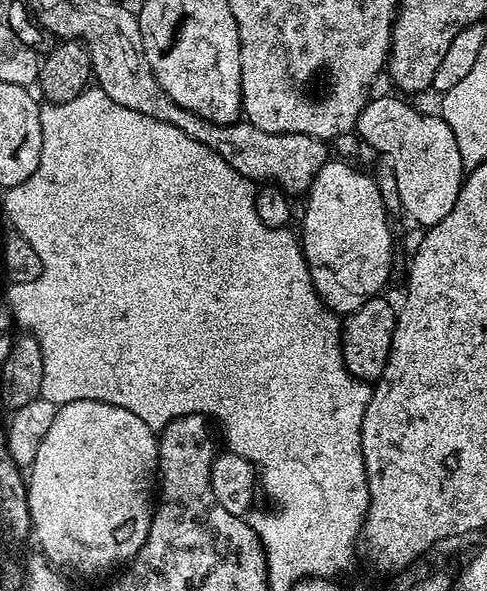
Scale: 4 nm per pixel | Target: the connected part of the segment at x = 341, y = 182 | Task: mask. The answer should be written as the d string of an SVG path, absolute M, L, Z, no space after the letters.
M327 161L321 172L314 177L306 200L307 214L302 218L300 245L306 259L306 268L310 272L310 280L325 309L338 316L349 316L370 298L383 293L382 285L390 278L390 253L394 246L396 250L396 234L394 238L390 231L391 223L381 204L380 192L377 191L371 175L366 172L361 174L342 162Z

